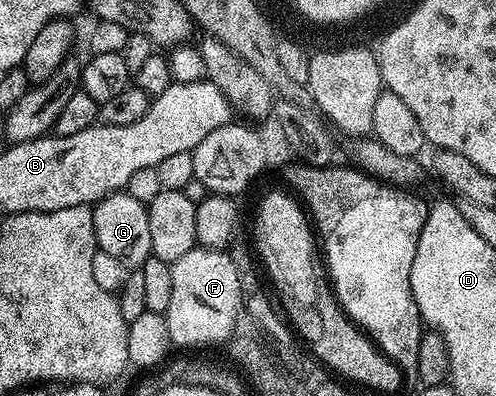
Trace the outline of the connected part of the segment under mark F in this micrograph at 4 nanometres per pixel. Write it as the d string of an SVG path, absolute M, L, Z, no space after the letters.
M195 248L172 262L171 307L163 314L170 342L177 345L212 347L229 340L243 313L240 277L228 252Z

